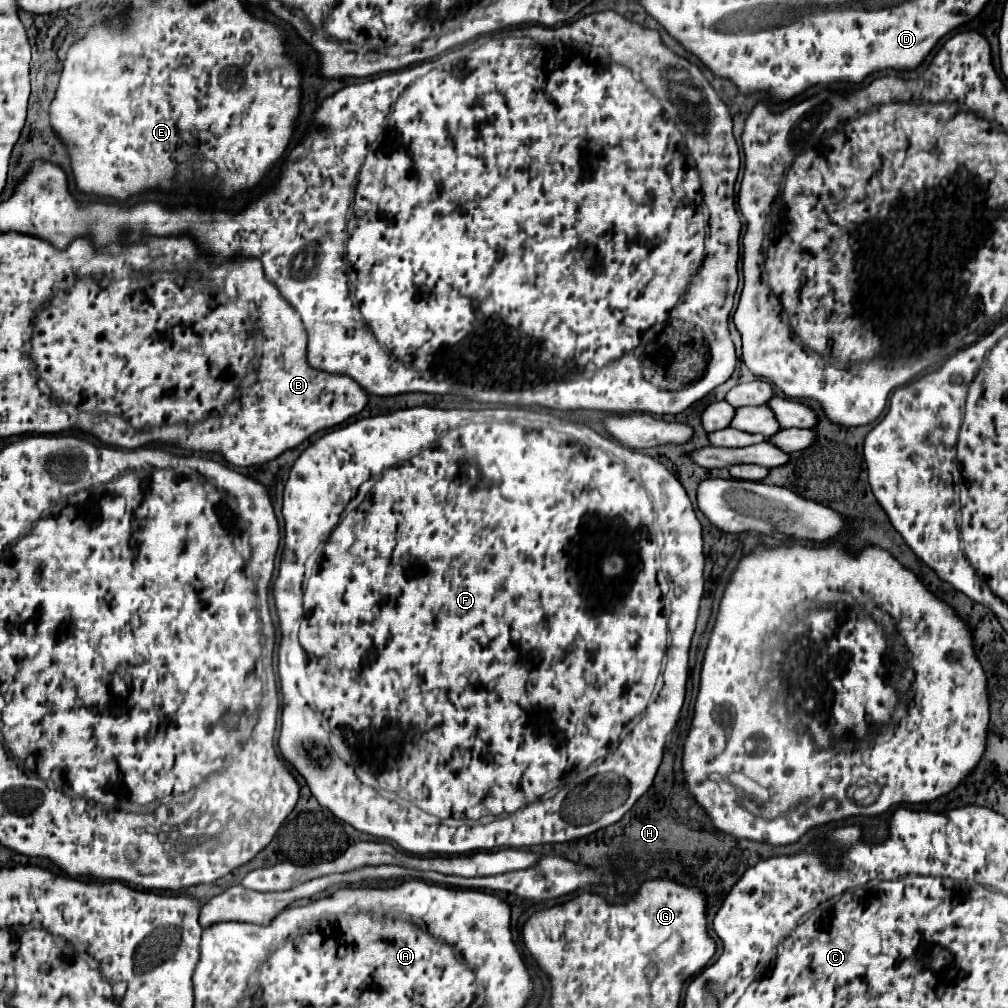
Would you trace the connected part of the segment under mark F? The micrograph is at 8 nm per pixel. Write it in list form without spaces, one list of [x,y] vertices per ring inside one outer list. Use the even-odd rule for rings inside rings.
[[[470,399],[460,405],[462,407],[452,409],[423,405],[398,409],[386,415],[366,417],[336,431],[330,431],[322,435],[316,443],[312,443],[296,459],[284,487],[282,513],[286,523],[286,537],[280,573],[274,581],[274,599],[280,613],[282,629],[282,643],[278,653],[278,675],[282,679],[284,693],[282,727],[278,739],[282,755],[290,759],[300,775],[308,781],[310,791],[318,799],[318,803],[328,807],[338,819],[350,823],[358,831],[382,837],[394,846],[398,845],[401,850],[416,855],[462,855],[496,847],[518,849],[544,843],[564,843],[576,837],[586,837],[620,821],[624,813],[630,811],[634,803],[650,789],[662,761],[666,737],[678,721],[688,679],[690,639],[696,627],[700,597],[704,593],[702,525],[692,509],[684,487],[662,463],[622,446],[610,436],[602,425],[602,419],[610,413],[596,409],[550,409],[542,405],[482,403]],[[341,515],[342,518],[345,515],[346,517],[338,525]],[[323,543],[318,569],[310,575],[306,591],[302,595],[304,563]],[[662,571],[666,575],[670,591],[660,577]],[[292,625],[324,625],[324,629],[292,629]],[[294,637],[298,637],[300,653],[304,653],[308,661],[284,661],[284,657],[288,657],[290,639],[294,641]],[[326,721],[332,733],[338,735],[354,751],[354,761],[350,761],[352,765],[342,761],[332,751],[330,733],[324,727]],[[612,737],[620,737],[620,743],[614,745]],[[318,751],[326,751],[326,761],[330,761],[330,765],[318,763]],[[354,765],[364,765],[366,771],[372,773],[372,777],[378,781],[378,787],[394,793],[394,797],[384,797],[380,791],[376,791],[376,787],[362,785],[354,771]],[[484,815],[494,815],[498,819],[484,825],[446,825],[446,819],[476,821]]]

